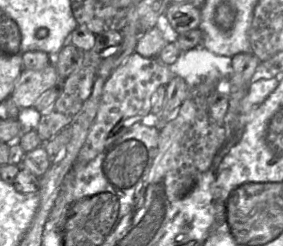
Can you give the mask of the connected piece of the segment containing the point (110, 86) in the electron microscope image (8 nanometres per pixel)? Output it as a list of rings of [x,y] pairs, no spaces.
[[[134,52],[124,60],[104,84],[96,117],[72,169],[64,179],[64,185],[70,183],[76,173],[81,172],[90,161],[134,124],[142,122],[152,125],[149,121],[149,115],[152,114],[152,97],[160,86],[166,87],[175,76],[171,68],[158,58],[144,58]]]

